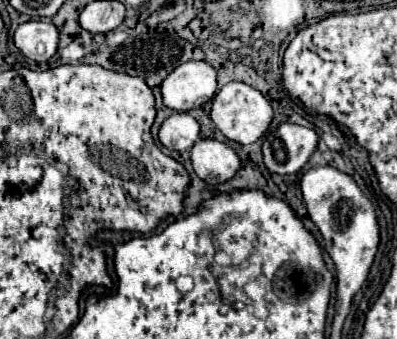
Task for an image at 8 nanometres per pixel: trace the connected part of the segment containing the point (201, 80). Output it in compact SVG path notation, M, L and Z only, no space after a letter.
M206 61L182 63L162 81L160 93L172 111L198 109L216 93L216 71Z

